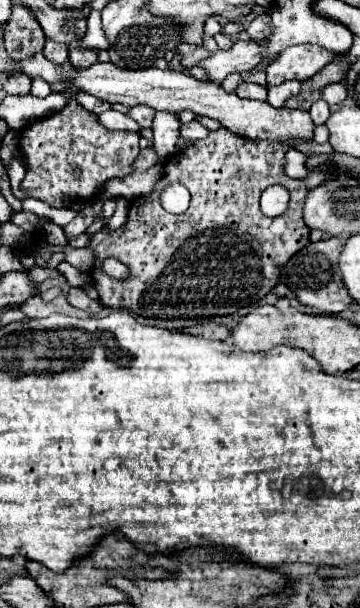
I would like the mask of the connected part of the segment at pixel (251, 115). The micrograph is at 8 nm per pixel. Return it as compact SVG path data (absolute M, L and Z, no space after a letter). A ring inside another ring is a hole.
M35 54L31 60L19 62L23 66L23 72L29 78L43 78L49 84L55 84L59 80L71 80L71 86L81 88L83 92L89 92L101 100L107 100L111 104L119 102L125 106L137 106L145 104L155 110L167 110L167 112L181 112L185 108L193 110L195 114L209 116L213 120L219 120L221 126L225 126L229 132L239 134L249 140L313 140L315 124L309 118L309 112L305 110L289 110L289 108L273 108L269 102L259 100L245 100L237 94L225 92L219 84L213 82L199 82L193 76L181 72L181 70L159 70L159 68L145 68L145 70L125 70L117 68L113 64L97 62L85 70L75 70L69 62L63 66L57 66L49 62L43 54Z

